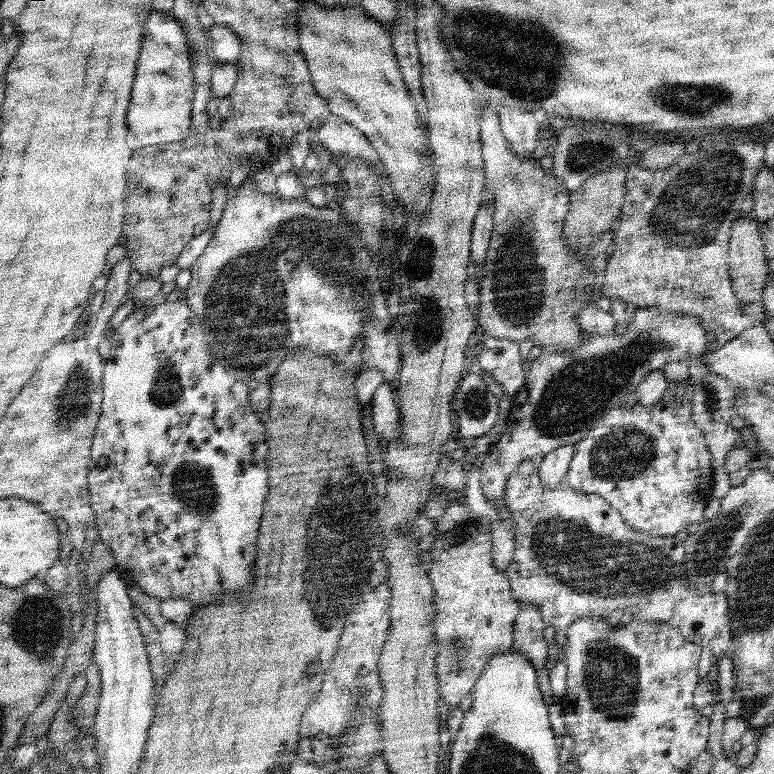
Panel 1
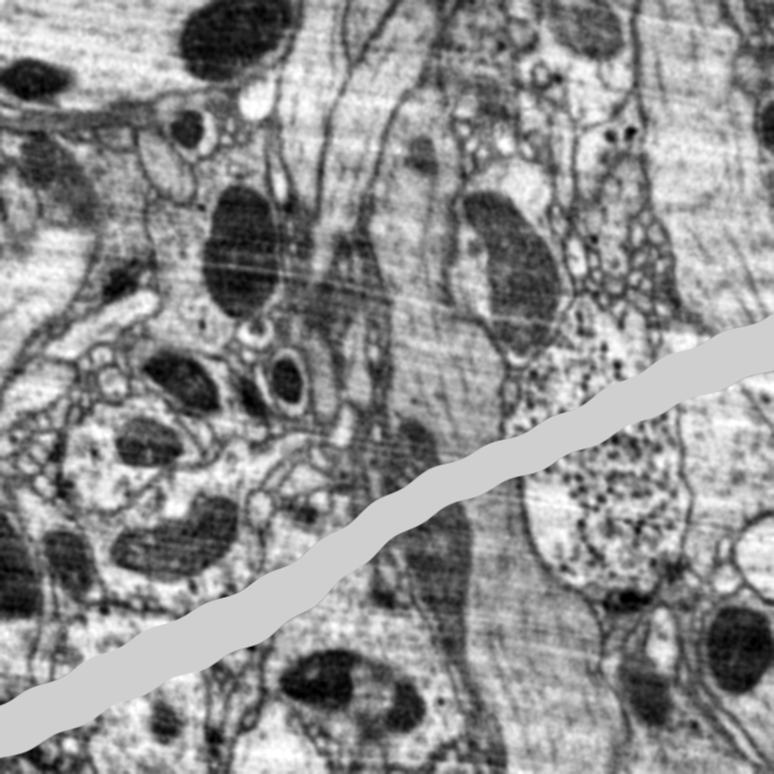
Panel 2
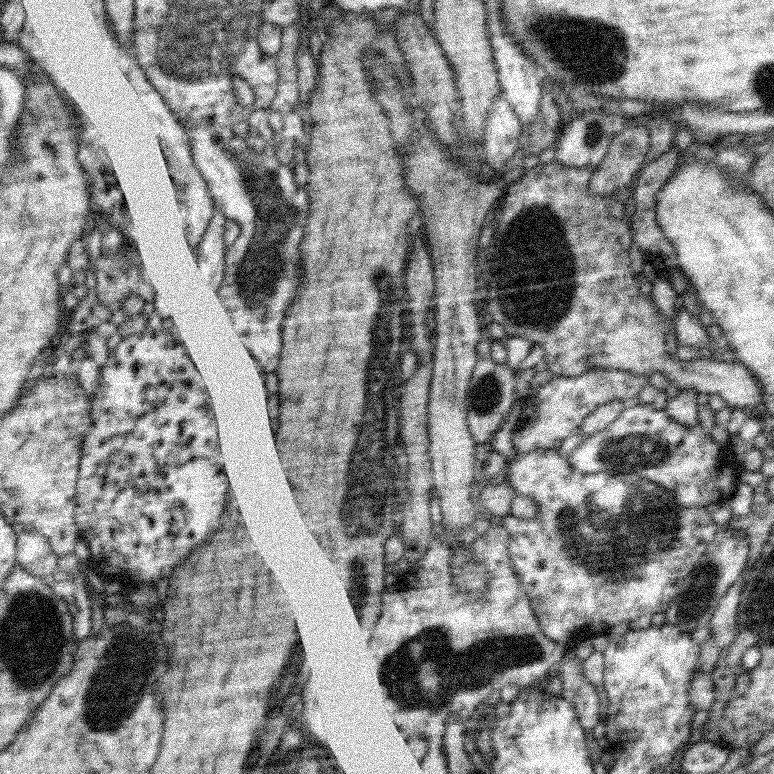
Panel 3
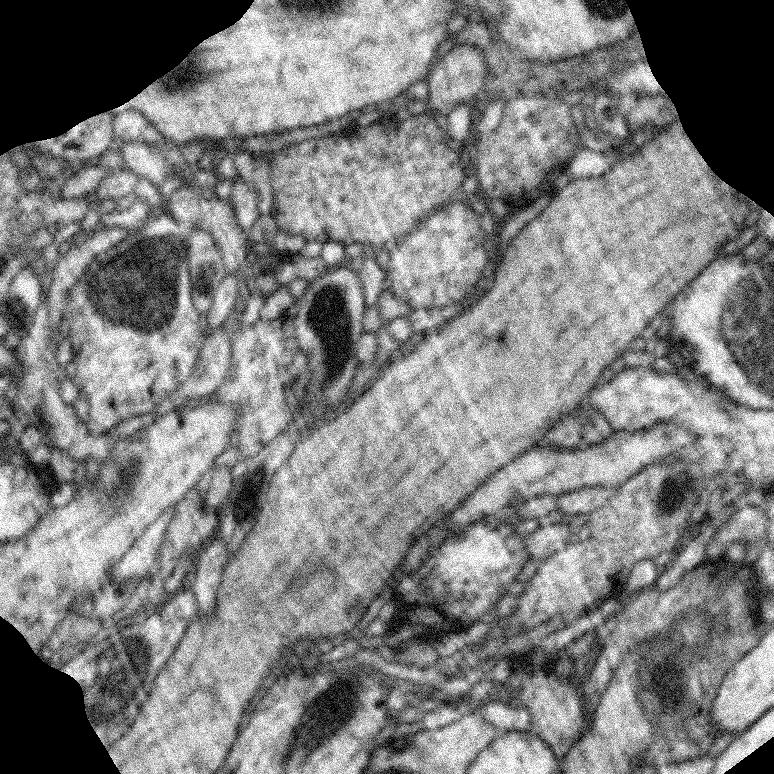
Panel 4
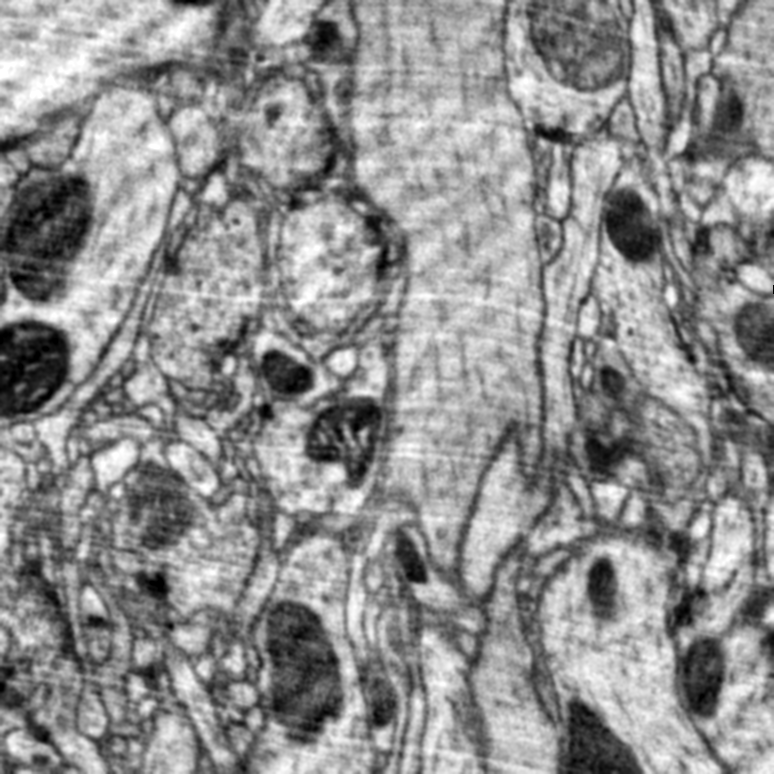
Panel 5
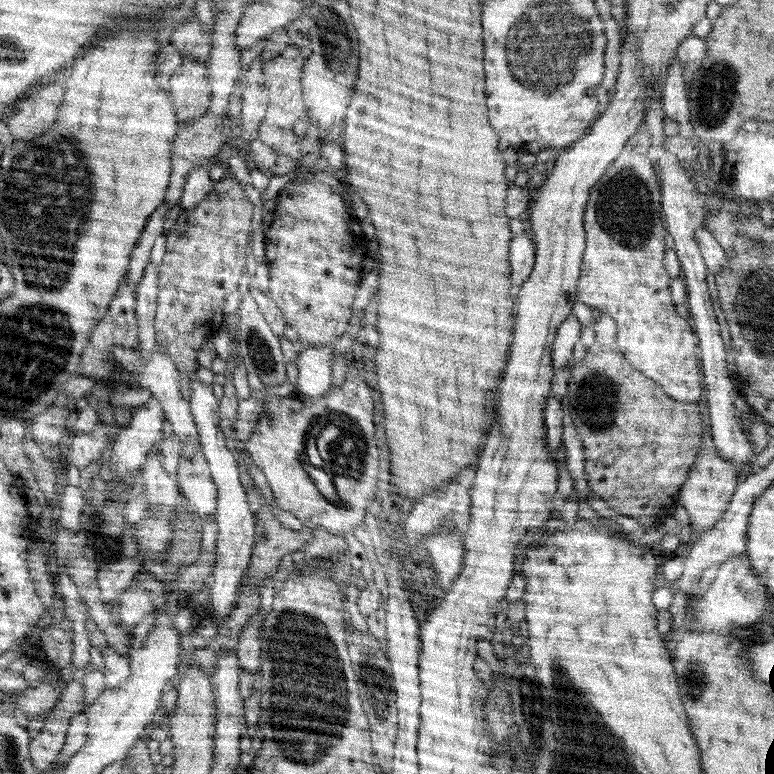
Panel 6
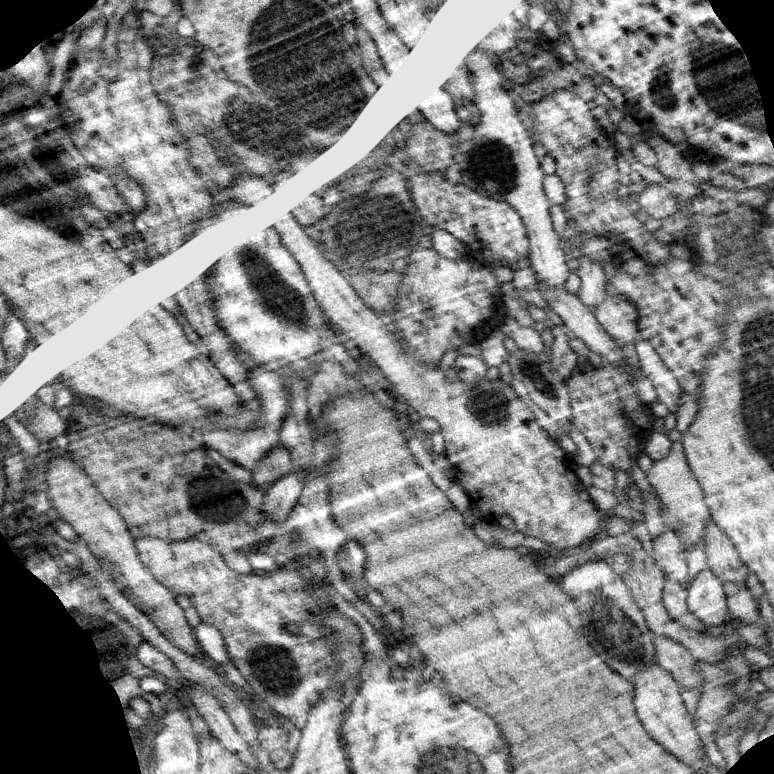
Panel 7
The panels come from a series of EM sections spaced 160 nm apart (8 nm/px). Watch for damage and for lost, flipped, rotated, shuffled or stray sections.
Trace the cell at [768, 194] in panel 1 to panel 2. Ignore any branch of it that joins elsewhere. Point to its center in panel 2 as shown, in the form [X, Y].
[34, 280]

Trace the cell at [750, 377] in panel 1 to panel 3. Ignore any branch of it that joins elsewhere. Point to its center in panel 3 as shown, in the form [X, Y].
[689, 332]

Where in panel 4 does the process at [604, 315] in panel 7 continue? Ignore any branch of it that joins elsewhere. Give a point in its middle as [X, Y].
[222, 305]

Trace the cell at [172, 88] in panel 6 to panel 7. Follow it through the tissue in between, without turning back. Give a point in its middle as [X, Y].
[722, 557]

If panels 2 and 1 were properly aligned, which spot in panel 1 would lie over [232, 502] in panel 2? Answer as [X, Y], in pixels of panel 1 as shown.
[532, 519]

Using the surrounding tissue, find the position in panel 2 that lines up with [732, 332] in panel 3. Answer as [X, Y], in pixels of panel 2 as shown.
[61, 328]

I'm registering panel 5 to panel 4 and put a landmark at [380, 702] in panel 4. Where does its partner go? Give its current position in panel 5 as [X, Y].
[640, 583]

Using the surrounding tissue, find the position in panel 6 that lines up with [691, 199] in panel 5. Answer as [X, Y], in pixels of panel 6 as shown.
[696, 164]

